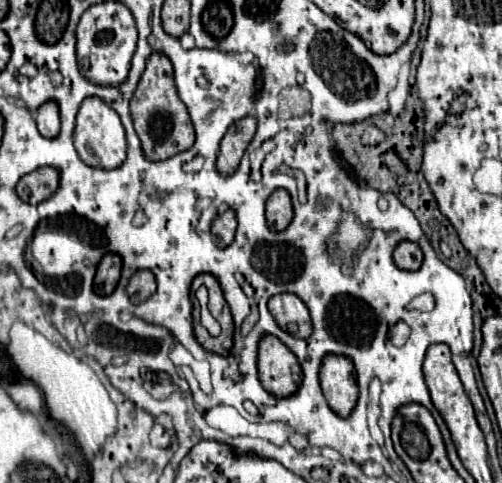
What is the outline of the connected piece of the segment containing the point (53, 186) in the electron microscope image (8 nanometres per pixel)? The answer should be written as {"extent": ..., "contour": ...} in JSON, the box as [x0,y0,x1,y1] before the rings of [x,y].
{"extent":[16,167,60,205],"contour":[[[40,167],[28,175],[24,175],[18,185],[16,191],[20,195],[20,199],[24,199],[26,203],[38,205],[42,201],[46,201],[60,185],[60,175],[58,169],[54,167]]]}

